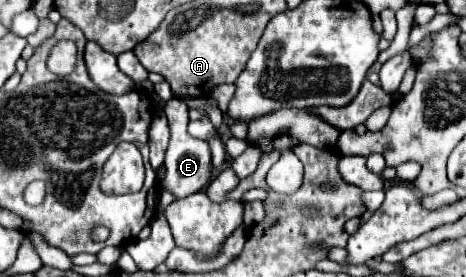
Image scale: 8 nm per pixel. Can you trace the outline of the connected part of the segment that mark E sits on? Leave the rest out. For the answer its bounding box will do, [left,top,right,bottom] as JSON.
[163,99,213,199]

